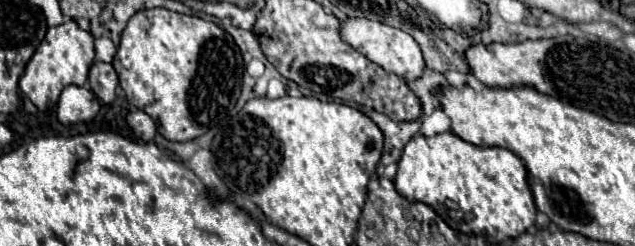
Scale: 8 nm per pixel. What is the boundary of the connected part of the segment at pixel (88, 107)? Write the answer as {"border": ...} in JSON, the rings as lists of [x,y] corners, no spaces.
{"border":[[[66,86],[58,100],[58,120],[62,124],[72,122],[90,122],[100,110],[100,100],[80,86]]]}

